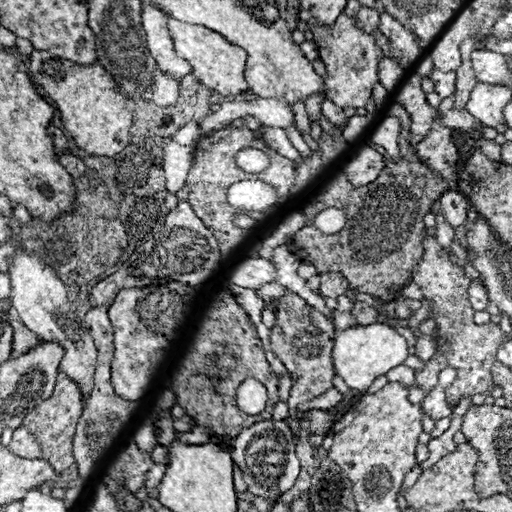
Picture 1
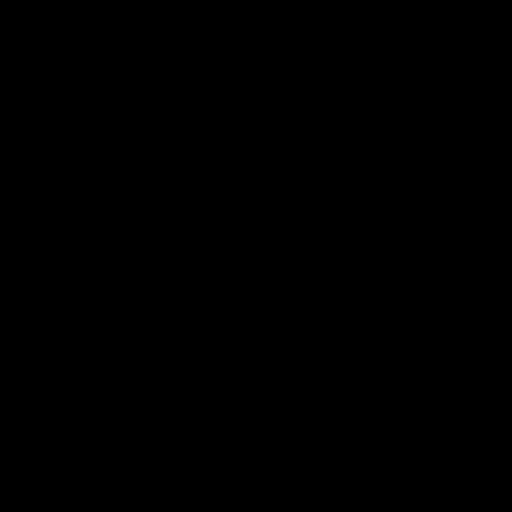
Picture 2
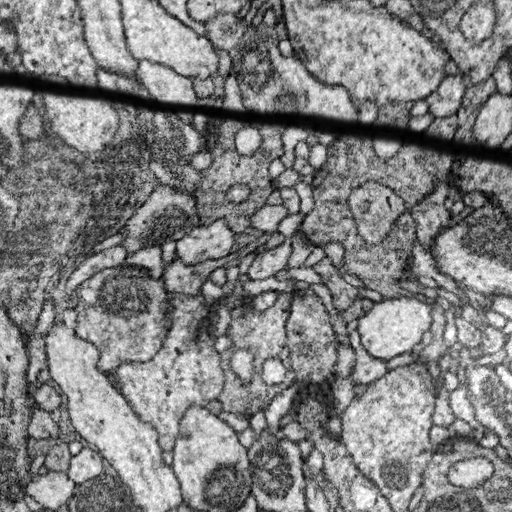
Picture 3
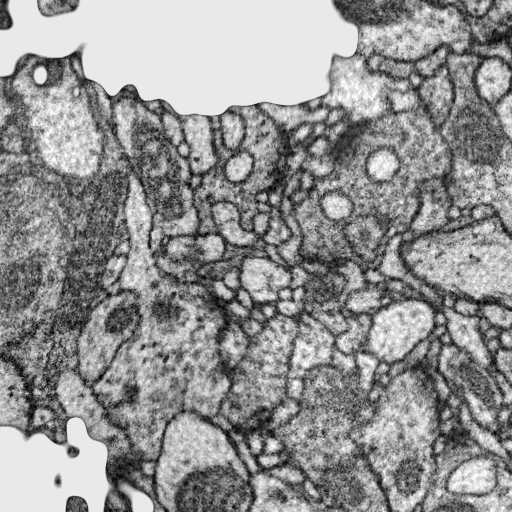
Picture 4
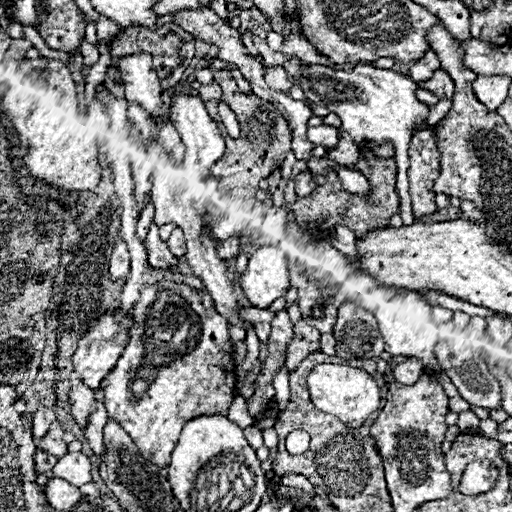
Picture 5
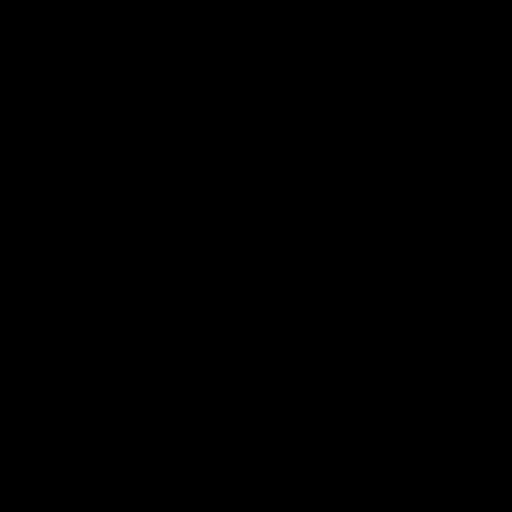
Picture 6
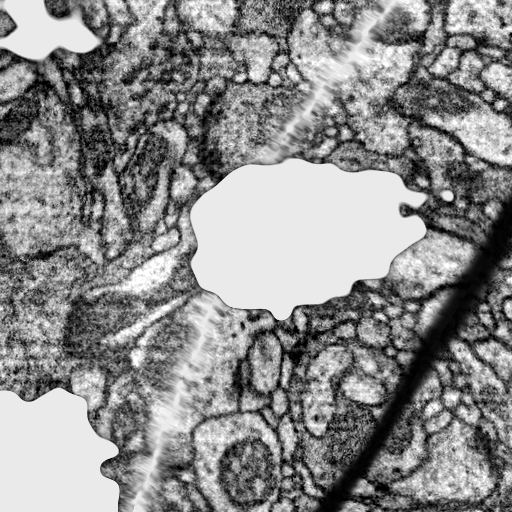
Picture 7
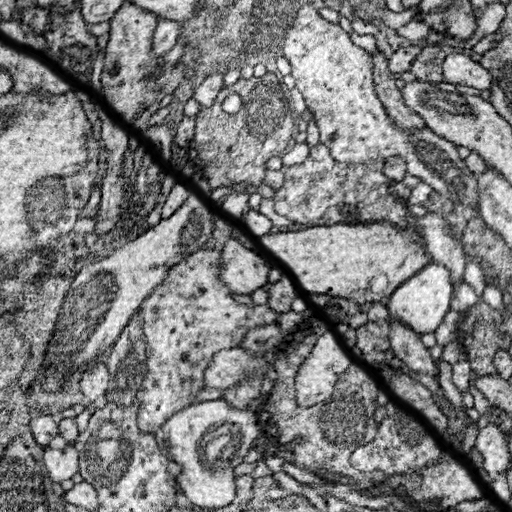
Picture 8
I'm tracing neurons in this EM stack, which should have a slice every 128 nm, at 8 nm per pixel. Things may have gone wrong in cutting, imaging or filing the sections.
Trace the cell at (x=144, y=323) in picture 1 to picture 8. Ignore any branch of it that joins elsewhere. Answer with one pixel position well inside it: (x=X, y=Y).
(x=94, y=383)

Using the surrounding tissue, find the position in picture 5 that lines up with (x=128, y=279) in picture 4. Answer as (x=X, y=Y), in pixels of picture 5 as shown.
(x=132, y=283)

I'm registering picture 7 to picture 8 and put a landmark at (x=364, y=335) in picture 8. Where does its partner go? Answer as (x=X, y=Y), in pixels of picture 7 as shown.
(x=399, y=329)

